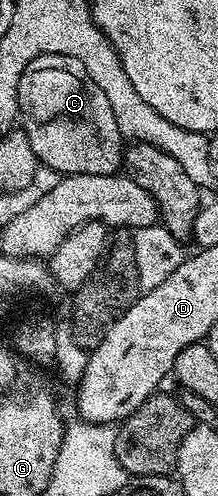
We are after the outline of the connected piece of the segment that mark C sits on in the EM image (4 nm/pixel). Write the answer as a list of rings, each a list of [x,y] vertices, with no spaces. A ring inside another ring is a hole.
[[[44,54],[31,60],[17,89],[17,108],[23,122],[25,118],[23,129],[31,144],[31,152],[35,152],[40,165],[51,168],[57,175],[115,174],[122,169],[123,139],[117,114],[111,108],[111,100],[107,100],[103,88],[99,88],[99,84],[87,76],[87,68],[79,64],[75,56]]]

